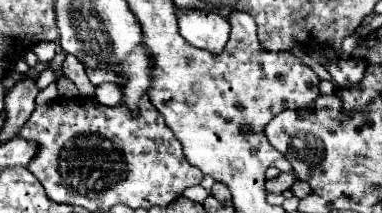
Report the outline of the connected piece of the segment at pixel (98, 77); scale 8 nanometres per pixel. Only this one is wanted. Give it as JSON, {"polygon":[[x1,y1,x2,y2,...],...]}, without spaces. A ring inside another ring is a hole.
{"polygon":[[86,70,90,82,94,86,102,84,102,82,112,82,112,84,118,84,118,76,114,76,114,72,106,72,106,70]]}

